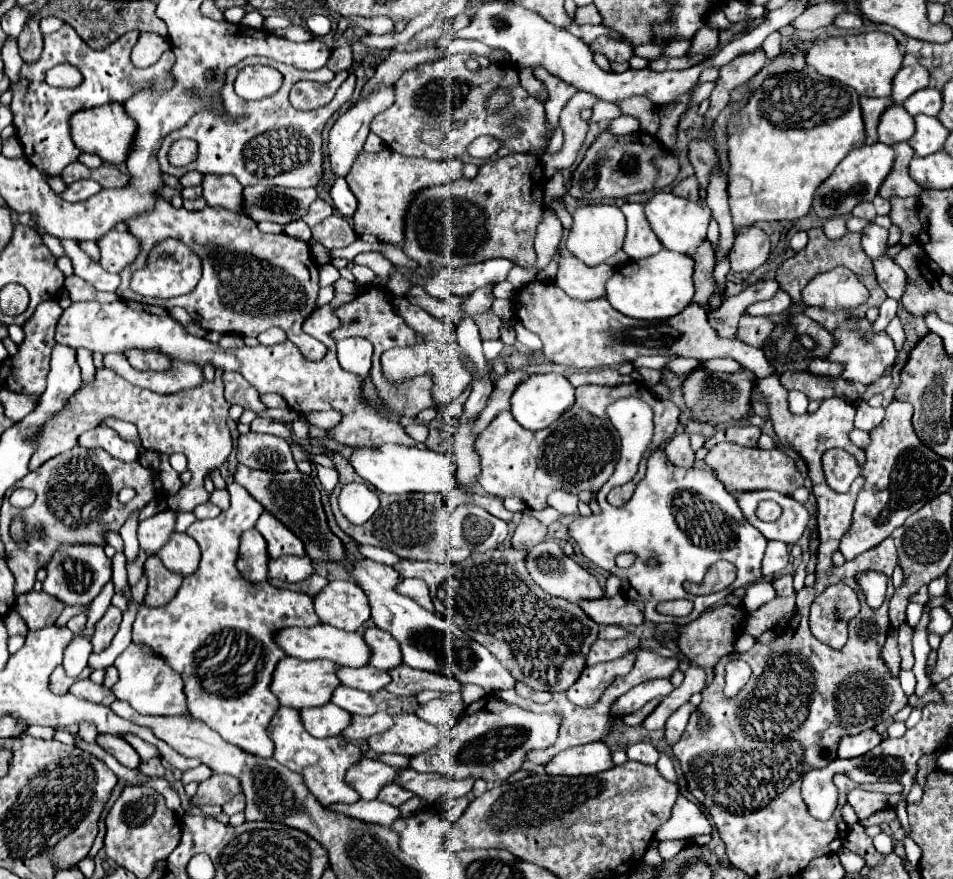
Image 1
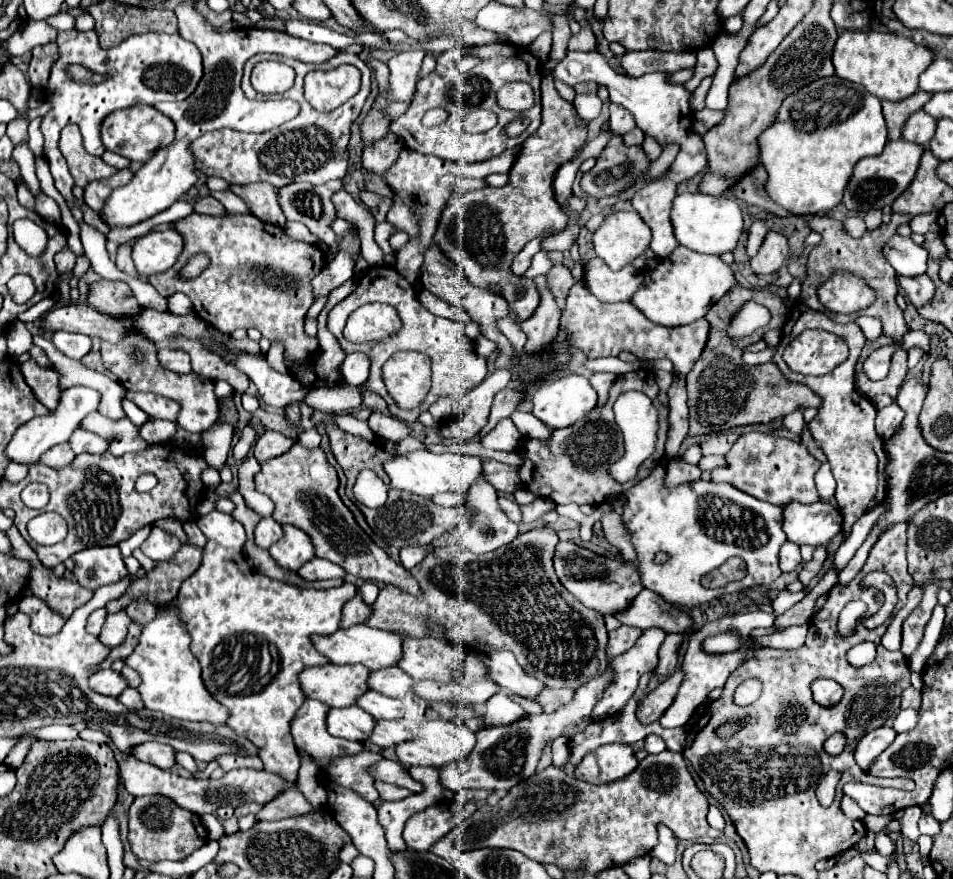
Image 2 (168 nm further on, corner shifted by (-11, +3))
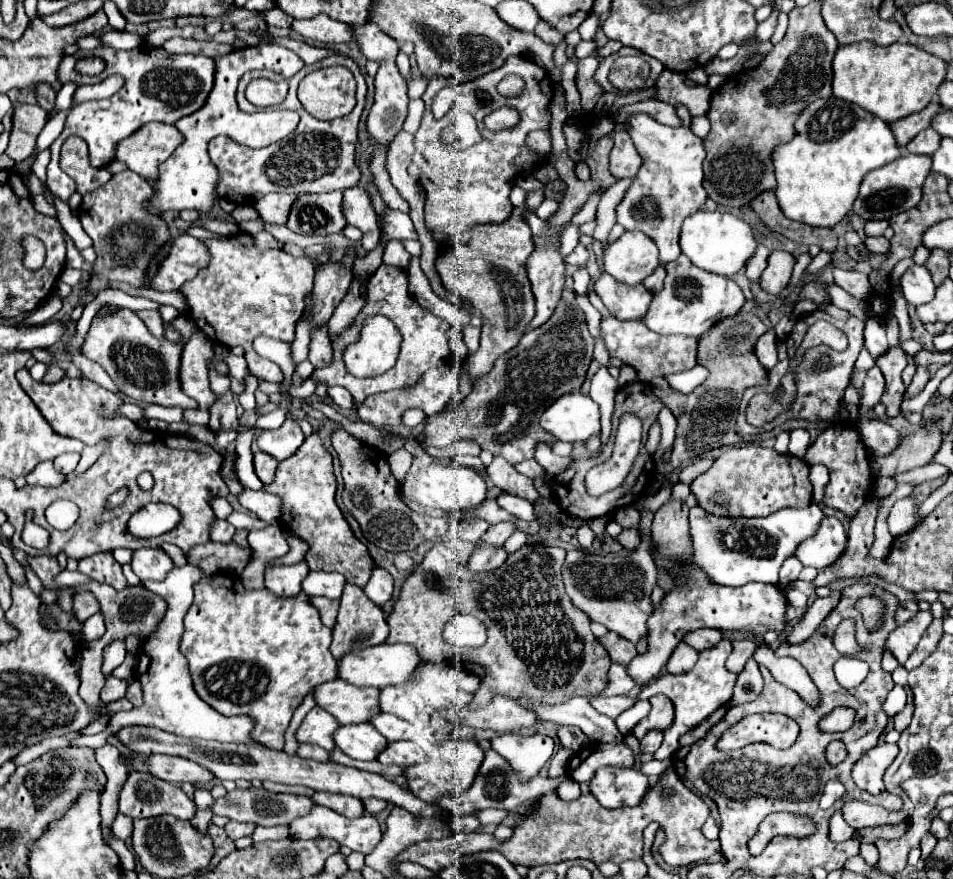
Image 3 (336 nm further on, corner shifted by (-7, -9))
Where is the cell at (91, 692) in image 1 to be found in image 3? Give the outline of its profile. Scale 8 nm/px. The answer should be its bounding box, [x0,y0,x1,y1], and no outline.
[101,676,127,704]

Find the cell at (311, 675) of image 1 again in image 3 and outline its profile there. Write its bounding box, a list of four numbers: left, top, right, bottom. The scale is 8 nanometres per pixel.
[313,678,379,724]

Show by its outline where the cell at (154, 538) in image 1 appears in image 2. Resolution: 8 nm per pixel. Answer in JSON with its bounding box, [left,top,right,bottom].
[141,528,181,560]

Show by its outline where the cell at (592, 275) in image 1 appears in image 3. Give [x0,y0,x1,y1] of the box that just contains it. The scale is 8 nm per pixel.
[593,272,653,320]

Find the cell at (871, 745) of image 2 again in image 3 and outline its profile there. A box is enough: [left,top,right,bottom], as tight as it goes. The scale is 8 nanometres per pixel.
[853,744,899,794]

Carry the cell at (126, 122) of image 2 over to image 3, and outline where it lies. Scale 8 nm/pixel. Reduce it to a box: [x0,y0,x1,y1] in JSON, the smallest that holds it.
[115,124,183,180]

